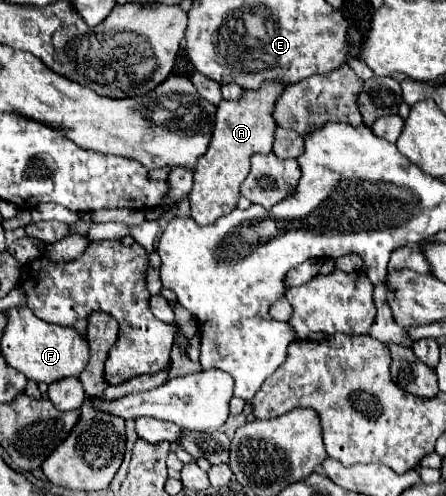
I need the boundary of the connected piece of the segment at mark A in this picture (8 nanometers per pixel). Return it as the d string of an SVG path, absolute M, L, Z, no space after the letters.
M266 83L260 89L244 91L236 101L220 101L216 127L208 151L198 159L194 169L194 187L190 191L190 209L196 223L212 223L220 215L236 209L240 197L240 185L250 173L252 153L270 153L274 145L276 121L272 117L274 105L286 85Z

